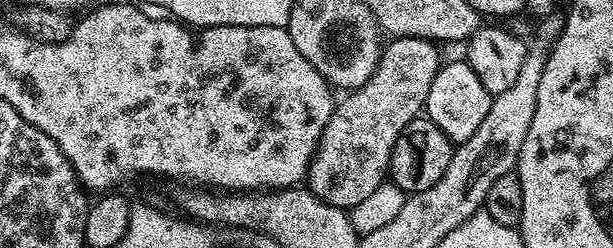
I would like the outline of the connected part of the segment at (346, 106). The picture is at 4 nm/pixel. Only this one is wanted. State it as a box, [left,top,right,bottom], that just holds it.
[307,38,443,211]

